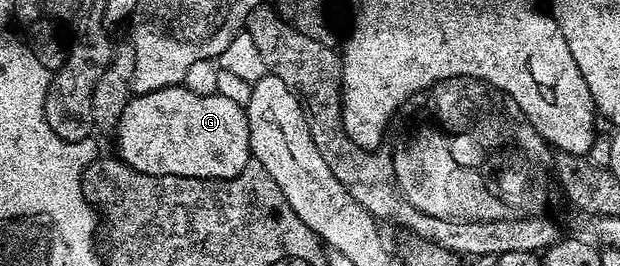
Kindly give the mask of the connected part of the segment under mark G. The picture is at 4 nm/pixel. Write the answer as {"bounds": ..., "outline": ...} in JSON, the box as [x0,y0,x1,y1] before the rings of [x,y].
{"bounds":[116,85,252,178],"outline":[[[185,85],[131,97],[116,136],[117,157],[148,176],[235,178],[252,161],[245,105],[217,93],[200,95]]]}

